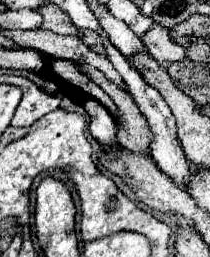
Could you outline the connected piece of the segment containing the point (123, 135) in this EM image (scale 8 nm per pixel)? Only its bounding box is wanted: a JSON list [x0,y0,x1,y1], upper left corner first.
[76,64,148,150]

